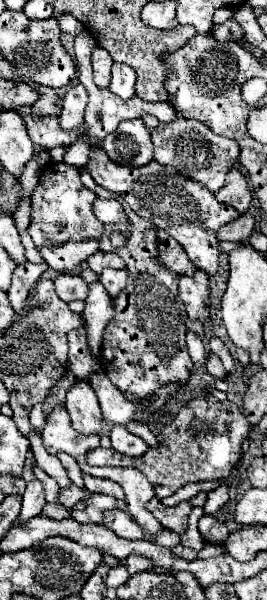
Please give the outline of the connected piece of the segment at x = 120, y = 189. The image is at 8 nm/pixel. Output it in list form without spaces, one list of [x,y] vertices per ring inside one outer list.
[[[100,146],[100,148],[92,150],[92,156],[90,156],[86,168],[98,186],[120,194],[138,216],[152,220],[152,224],[156,224],[156,228],[164,228],[174,240],[178,240],[182,244],[182,248],[186,250],[186,254],[194,262],[194,266],[202,268],[210,276],[214,276],[214,272],[218,270],[221,255],[216,232],[224,224],[228,224],[240,216],[234,208],[216,202],[214,194],[208,188],[204,188],[200,182],[184,178],[184,176],[176,174],[172,166],[162,166],[156,160],[152,160],[150,164],[140,166],[140,168],[120,166],[120,164],[112,162],[108,158],[108,154],[104,152],[104,148]]]

